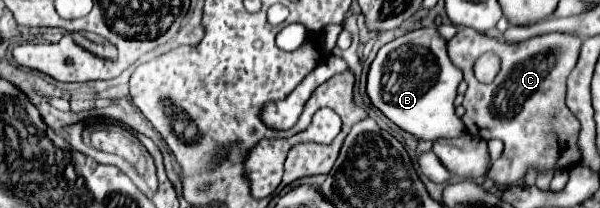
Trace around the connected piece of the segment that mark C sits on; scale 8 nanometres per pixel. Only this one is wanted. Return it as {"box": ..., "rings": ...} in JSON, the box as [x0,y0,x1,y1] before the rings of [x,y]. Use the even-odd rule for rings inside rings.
{"box":[447,28,581,184],"rings":[[[459,28],[447,42],[449,58],[461,68],[467,82],[465,114],[461,116],[465,130],[483,140],[503,142],[503,154],[487,173],[495,184],[515,184],[525,176],[527,168],[565,170],[579,160],[579,122],[565,106],[565,80],[577,62],[579,48],[581,40],[565,34],[543,34],[519,44],[503,44],[501,38],[485,36],[471,28]],[[485,52],[501,58],[501,70],[491,84],[481,84],[473,74],[475,60]]]}

